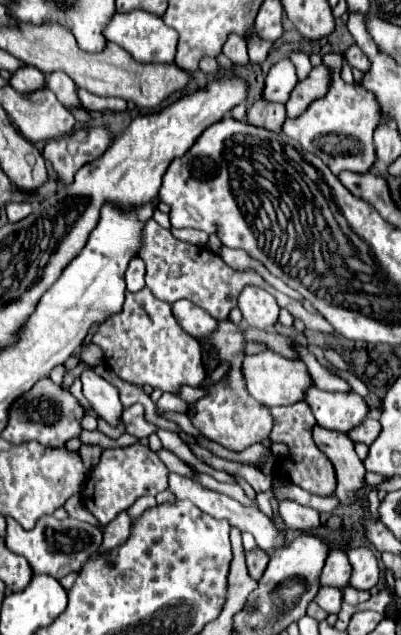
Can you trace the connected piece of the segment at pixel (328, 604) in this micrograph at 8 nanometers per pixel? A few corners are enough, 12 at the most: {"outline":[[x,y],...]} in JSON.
{"outline":[[322,586],[314,602],[328,614],[338,614],[342,590]]}

